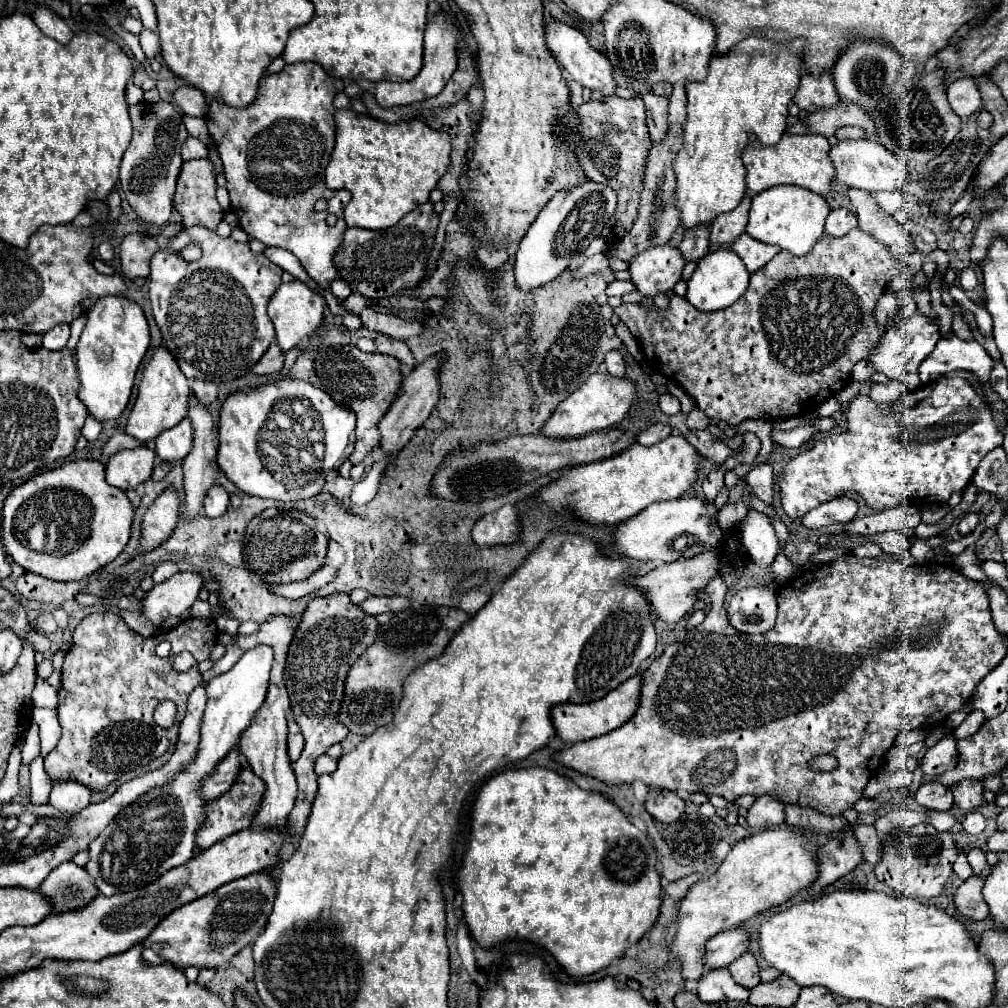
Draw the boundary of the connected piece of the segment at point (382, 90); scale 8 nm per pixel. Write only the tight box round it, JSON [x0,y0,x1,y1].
[374,13,460,109]

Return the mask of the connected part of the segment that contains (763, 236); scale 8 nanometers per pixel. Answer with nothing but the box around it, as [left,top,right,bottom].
[746,187,830,255]

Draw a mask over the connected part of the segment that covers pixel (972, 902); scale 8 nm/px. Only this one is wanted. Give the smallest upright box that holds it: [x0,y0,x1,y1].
[954,875,988,921]

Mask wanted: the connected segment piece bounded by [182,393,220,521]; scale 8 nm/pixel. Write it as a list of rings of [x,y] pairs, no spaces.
[[[190,393],[190,405],[188,405],[188,419],[192,421],[192,429],[194,429],[194,445],[192,451],[188,453],[188,457],[184,457],[184,517],[188,517],[188,521],[192,521],[192,517],[202,515],[202,503],[204,503],[204,493],[208,493],[208,489],[212,485],[218,483],[218,463],[216,463],[216,453],[218,453],[218,433],[214,427],[214,419],[208,411],[206,405],[200,405],[200,401],[196,401],[196,397]]]

